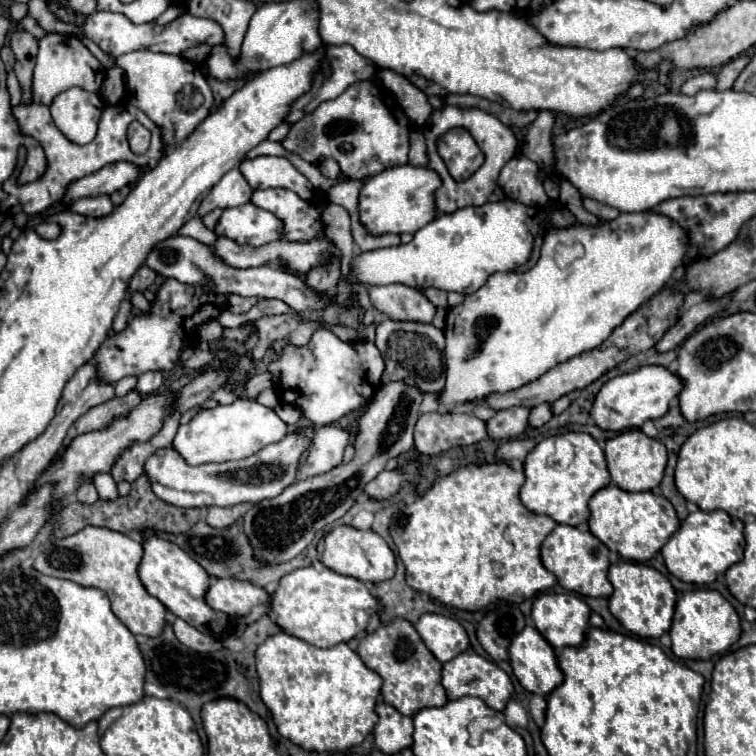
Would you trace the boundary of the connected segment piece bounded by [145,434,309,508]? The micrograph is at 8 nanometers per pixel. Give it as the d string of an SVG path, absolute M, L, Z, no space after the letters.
M287 434L281 442L269 444L263 450L243 460L221 464L187 464L175 448L159 448L145 460L145 476L157 498L179 508L211 508L211 506L235 506L241 502L261 502L265 498L279 496L297 474L301 454L309 448L309 440L301 434Z

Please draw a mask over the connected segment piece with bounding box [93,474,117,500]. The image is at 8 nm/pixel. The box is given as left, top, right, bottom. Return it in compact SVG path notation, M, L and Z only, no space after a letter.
M97 474L97 476L93 478L93 484L95 484L101 500L107 500L107 490L109 490L109 488L117 488L115 482L113 482L113 478L111 478L109 474Z

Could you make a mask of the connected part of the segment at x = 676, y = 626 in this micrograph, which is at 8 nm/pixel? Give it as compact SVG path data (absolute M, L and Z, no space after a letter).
M691 590L691 592L683 592L677 598L675 616L669 634L673 640L671 650L677 658L707 660L715 654L727 652L729 646L739 640L741 624L735 608L717 590Z

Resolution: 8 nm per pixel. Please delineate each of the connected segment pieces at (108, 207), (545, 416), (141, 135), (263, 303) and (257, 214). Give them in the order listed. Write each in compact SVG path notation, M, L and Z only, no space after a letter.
M97 196L97 198L81 198L75 204L69 206L69 210L83 214L83 216L107 216L115 206L111 204L109 196Z
M539 404L539 406L531 408L531 412L529 412L529 426L539 428L539 426L543 426L551 416L553 416L553 414L551 414L551 410L549 410L549 404Z
M133 122L133 124L129 124L127 140L129 140L129 148L131 148L133 154L145 154L149 150L151 134L149 134L149 130L143 124Z
M259 300L253 308L251 308L251 320L261 318L261 316L271 316L271 314L285 314L291 308L281 302L281 300Z
M249 202L223 210L223 228L221 220L215 226L215 234L221 236L221 232L237 244L263 246L271 240L283 238L283 224L271 212L265 212Z

